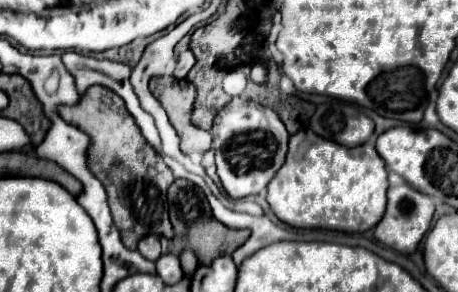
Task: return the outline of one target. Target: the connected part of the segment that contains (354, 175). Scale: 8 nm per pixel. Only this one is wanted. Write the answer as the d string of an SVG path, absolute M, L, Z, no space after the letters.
M311 129L291 135L287 161L269 183L271 211L287 225L299 229L335 229L363 233L375 227L387 205L387 171L371 143L345 149L321 139Z

